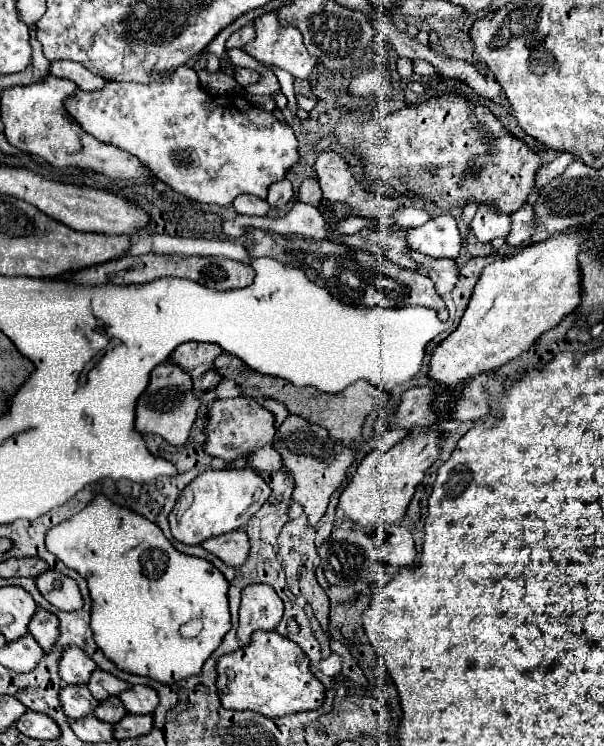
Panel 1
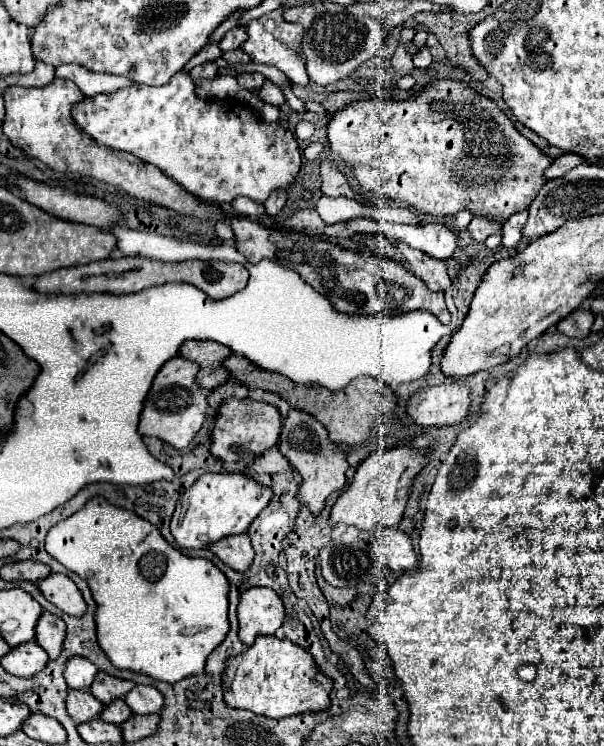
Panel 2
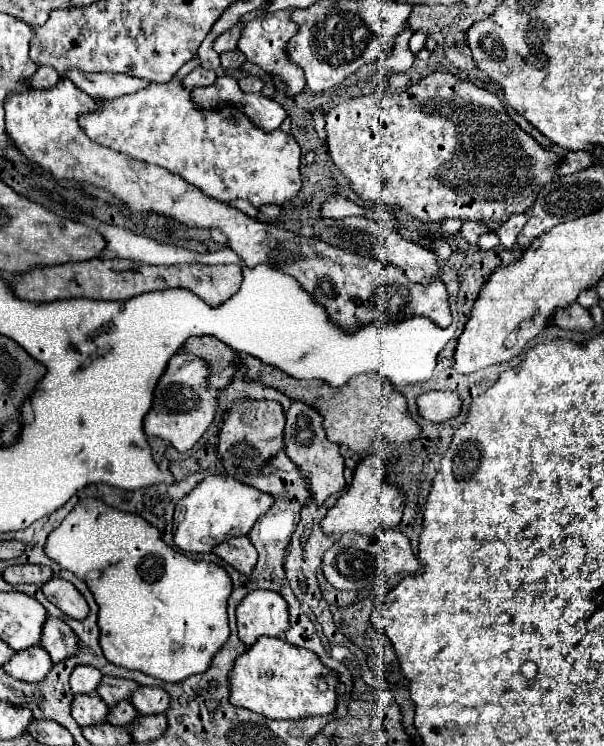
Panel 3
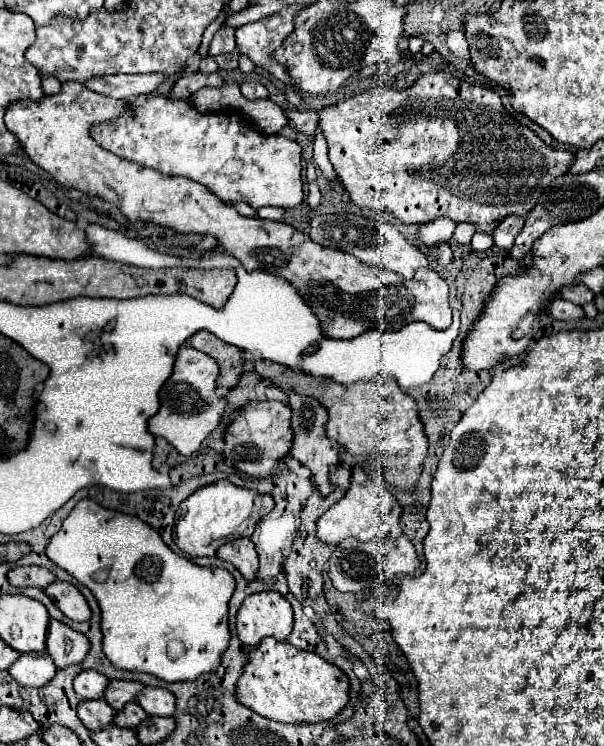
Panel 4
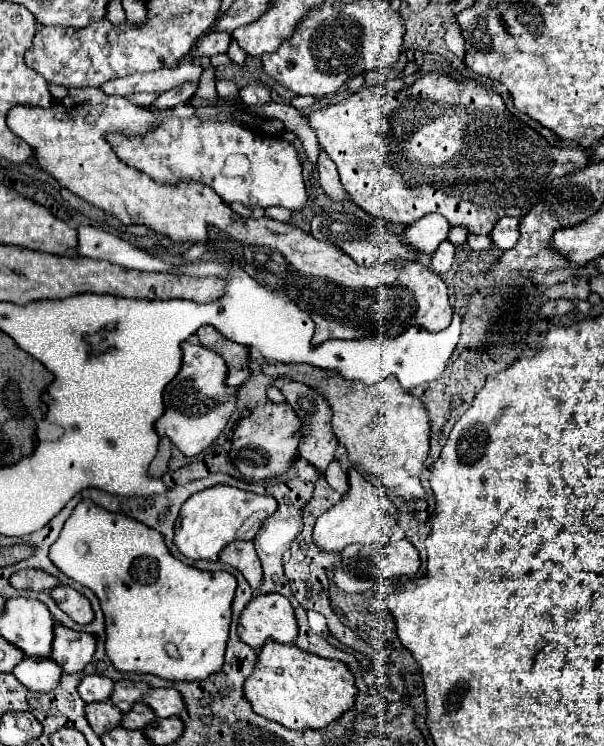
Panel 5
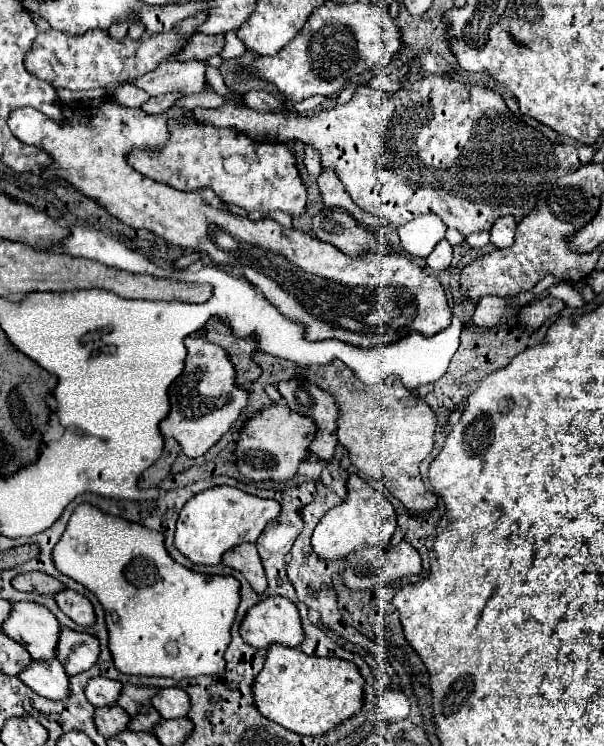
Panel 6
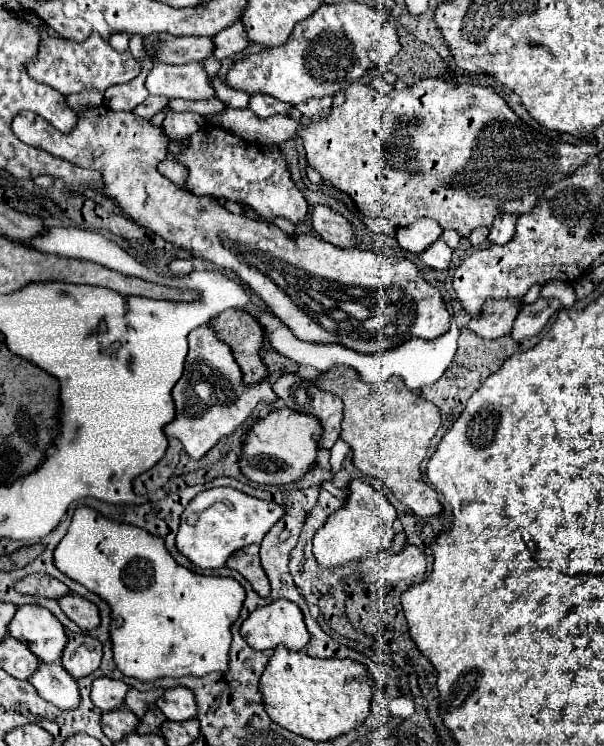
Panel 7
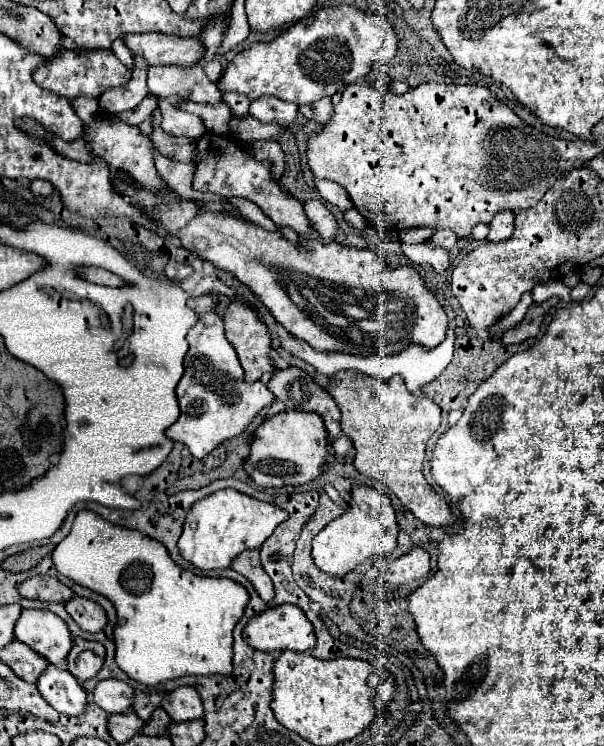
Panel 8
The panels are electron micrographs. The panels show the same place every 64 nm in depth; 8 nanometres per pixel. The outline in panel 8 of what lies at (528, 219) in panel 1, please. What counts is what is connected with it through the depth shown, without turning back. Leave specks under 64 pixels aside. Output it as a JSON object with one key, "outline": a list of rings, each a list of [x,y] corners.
{"outline":[[[510,210],[506,212],[498,212],[494,216],[494,220],[490,222],[490,234],[488,240],[490,242],[500,242],[500,240],[508,240],[514,232],[514,214]]]}

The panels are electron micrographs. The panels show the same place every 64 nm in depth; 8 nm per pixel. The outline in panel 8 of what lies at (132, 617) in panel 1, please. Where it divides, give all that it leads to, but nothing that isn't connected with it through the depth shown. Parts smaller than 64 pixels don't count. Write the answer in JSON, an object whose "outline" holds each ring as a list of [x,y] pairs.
{"outline":[[[80,510],[76,514],[70,534],[54,548],[52,560],[60,574],[106,596],[114,604],[118,614],[118,622],[114,626],[116,664],[136,682],[156,686],[186,674],[230,674],[232,630],[244,614],[248,602],[248,592],[238,582],[228,578],[196,576],[174,564],[162,542],[138,530],[110,524],[92,510]]]}

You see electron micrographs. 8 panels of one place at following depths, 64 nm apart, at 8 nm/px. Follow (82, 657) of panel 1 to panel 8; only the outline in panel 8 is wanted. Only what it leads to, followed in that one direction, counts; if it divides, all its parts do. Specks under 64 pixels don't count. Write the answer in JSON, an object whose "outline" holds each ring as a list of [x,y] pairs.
{"outline":[[[100,680],[92,692],[94,704],[106,710],[108,714],[122,714],[130,710],[132,696],[134,690],[122,680]]]}

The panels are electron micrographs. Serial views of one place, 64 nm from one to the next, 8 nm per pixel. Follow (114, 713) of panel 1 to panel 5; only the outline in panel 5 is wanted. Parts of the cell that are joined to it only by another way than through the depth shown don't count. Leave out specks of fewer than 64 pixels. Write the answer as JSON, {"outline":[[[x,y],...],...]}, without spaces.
{"outline":[[[138,702],[136,706],[130,708],[130,712],[126,712],[122,716],[120,726],[130,730],[143,730],[152,722],[152,718],[154,718],[154,712],[150,708],[146,708],[144,702]]]}

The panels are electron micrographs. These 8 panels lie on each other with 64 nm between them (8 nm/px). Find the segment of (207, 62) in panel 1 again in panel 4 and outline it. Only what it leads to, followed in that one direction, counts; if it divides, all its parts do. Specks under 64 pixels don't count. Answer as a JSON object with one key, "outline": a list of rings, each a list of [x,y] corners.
{"outline":[[[196,72],[192,76],[182,76],[176,86],[172,88],[172,96],[174,98],[190,98],[190,94],[194,90],[200,90],[204,86],[220,86],[222,78],[218,72],[214,74],[204,74],[204,72]]]}

